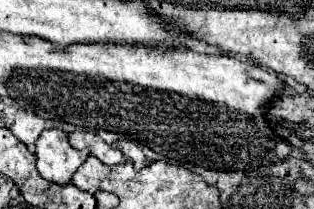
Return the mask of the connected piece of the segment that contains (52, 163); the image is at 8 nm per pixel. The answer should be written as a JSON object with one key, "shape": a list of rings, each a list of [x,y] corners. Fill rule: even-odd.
{"shape":[[[44,130],[36,140],[38,172],[56,184],[68,184],[72,174],[84,164],[90,150],[76,150],[68,142],[68,134],[62,130]]]}

